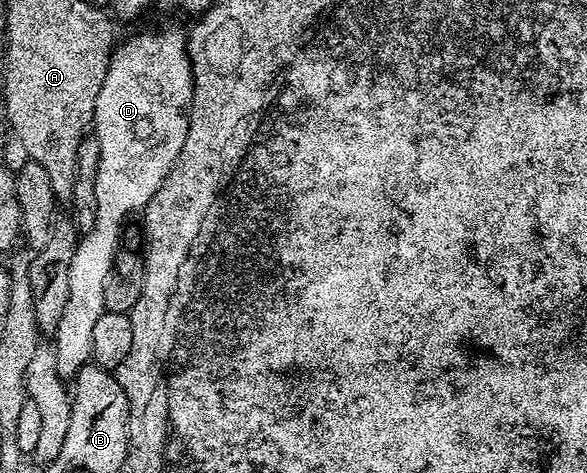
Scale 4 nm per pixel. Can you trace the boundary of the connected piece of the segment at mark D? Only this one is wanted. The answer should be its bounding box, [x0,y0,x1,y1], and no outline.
[53,29,195,379]

